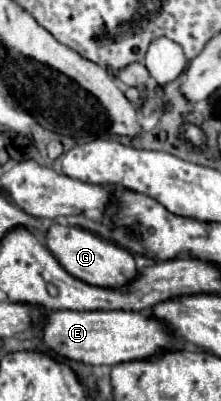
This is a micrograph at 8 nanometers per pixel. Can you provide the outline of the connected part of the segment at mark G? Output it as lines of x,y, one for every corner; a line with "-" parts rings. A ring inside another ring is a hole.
52,224
46,230
44,238
46,238
46,248
62,264
62,268
82,282
88,282
92,286
102,286
102,288
106,288
106,286
120,288
138,276
136,262
128,250
124,250
116,244
110,244
106,240
100,240
100,236
92,234
90,230
76,228
76,226

